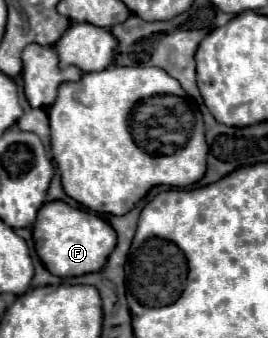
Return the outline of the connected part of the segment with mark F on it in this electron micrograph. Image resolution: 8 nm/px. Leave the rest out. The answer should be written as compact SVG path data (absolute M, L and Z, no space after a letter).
M55 200L55 202L45 202L37 212L37 220L33 224L33 242L37 256L43 260L45 268L51 274L83 276L89 272L99 272L105 266L117 242L117 234L113 234L113 228L97 214Z

